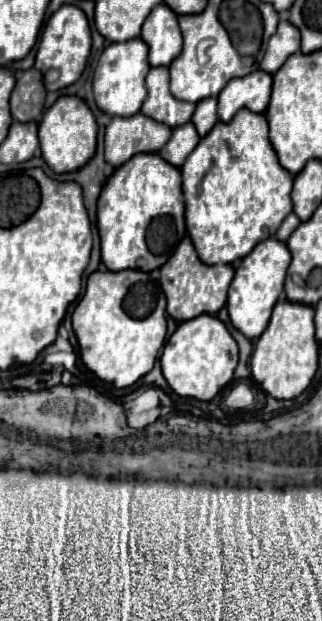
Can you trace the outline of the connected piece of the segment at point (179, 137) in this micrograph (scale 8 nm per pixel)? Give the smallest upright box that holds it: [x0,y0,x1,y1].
[158,123,200,167]

